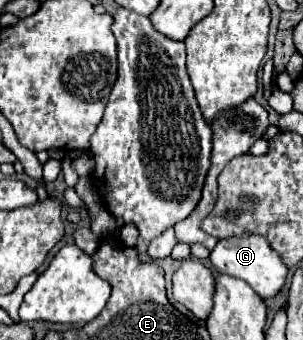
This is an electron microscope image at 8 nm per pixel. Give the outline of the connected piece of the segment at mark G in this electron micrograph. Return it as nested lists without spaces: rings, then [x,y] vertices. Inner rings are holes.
[[[247,234],[247,236],[233,236],[223,238],[217,242],[217,246],[211,250],[211,262],[217,268],[217,272],[225,272],[233,278],[245,280],[261,298],[277,296],[287,280],[287,266],[281,260],[281,256],[269,246],[267,238],[261,234]]]

